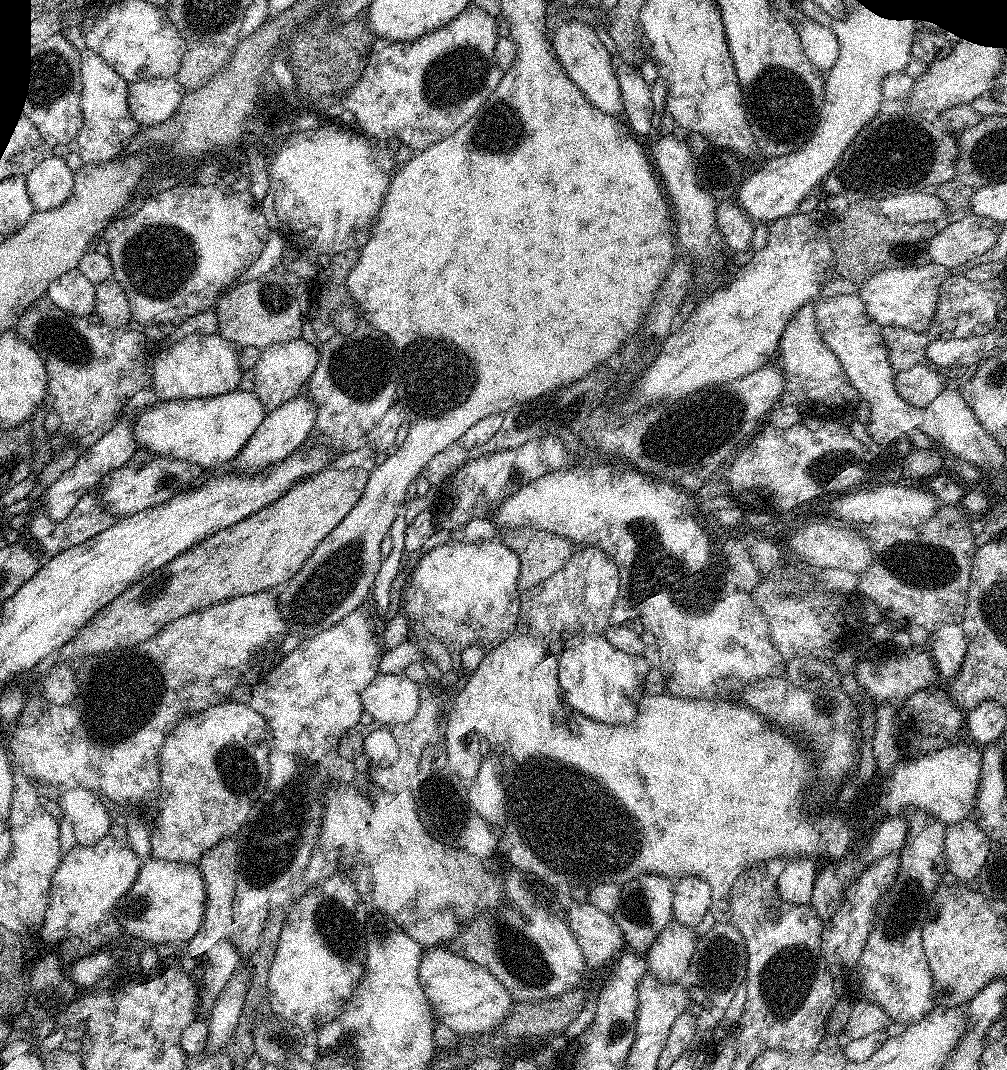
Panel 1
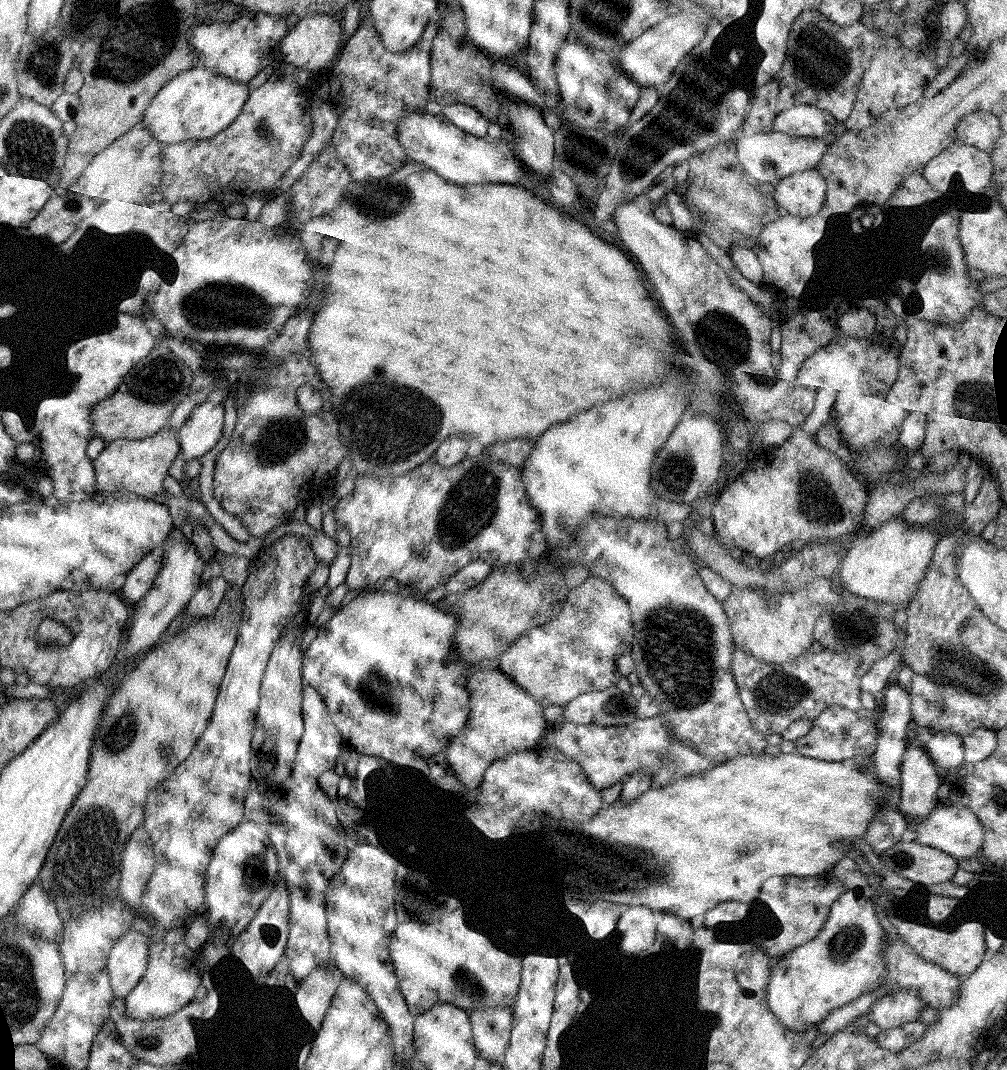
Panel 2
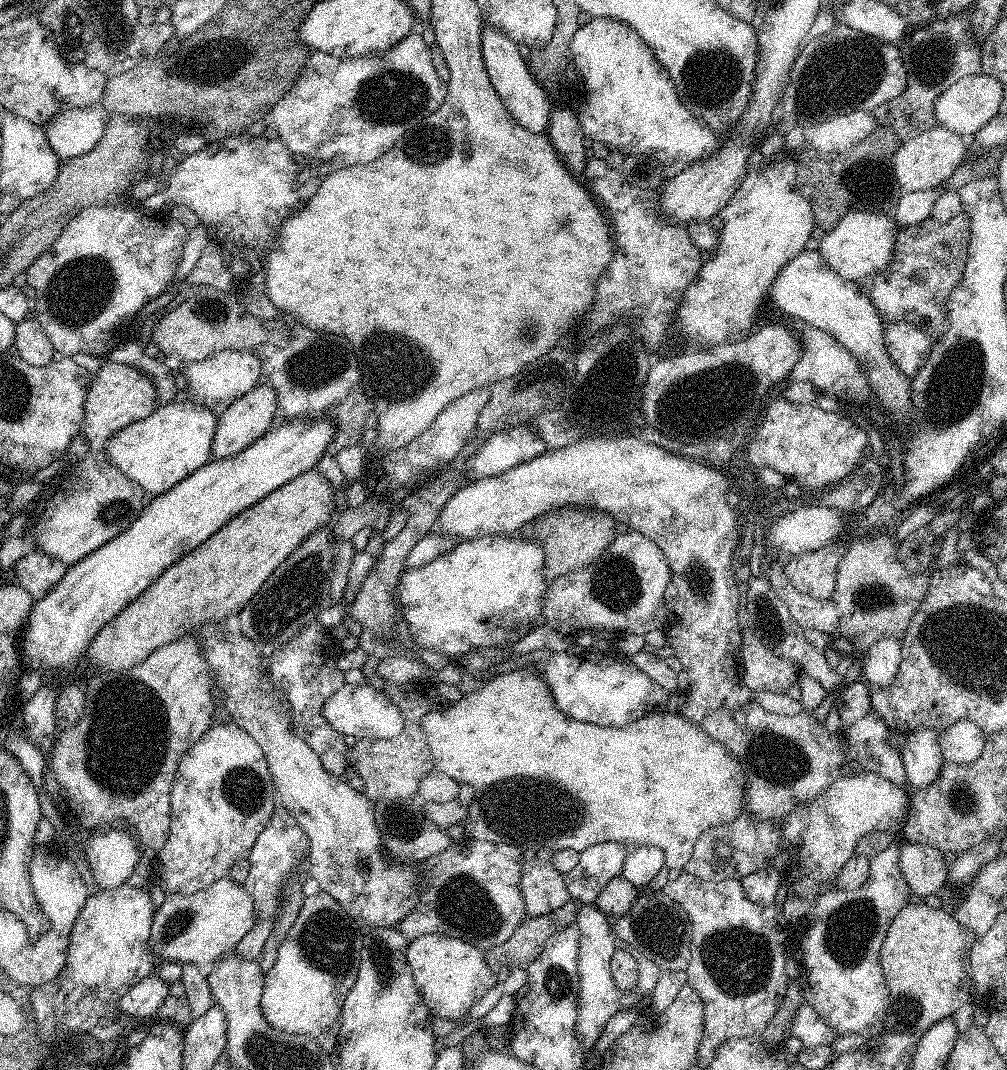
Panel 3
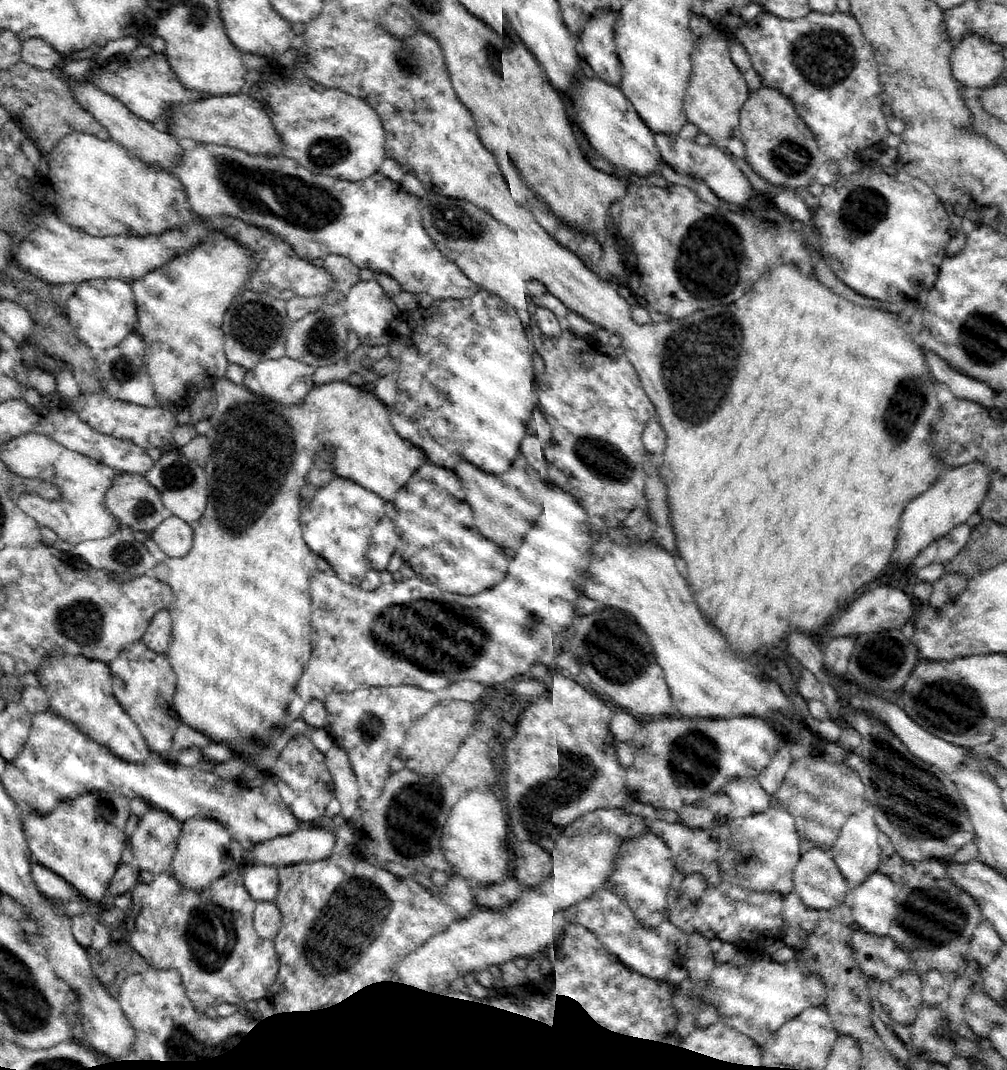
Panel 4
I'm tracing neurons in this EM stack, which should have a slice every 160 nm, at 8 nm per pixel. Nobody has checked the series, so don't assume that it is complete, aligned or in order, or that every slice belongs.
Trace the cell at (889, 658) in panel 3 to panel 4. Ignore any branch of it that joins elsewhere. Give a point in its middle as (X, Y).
(310, 845)

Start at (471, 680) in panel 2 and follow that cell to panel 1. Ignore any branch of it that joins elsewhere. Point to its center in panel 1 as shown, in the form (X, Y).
(707, 788)

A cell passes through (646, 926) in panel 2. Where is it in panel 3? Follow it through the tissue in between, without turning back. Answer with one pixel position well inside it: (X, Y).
(643, 863)

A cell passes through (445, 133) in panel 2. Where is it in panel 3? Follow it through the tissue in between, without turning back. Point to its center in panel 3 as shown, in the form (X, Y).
(528, 103)

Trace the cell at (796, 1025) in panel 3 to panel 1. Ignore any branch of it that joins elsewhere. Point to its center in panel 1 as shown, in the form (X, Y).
(864, 1019)

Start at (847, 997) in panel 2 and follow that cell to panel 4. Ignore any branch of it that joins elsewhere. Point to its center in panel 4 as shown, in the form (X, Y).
(83, 691)

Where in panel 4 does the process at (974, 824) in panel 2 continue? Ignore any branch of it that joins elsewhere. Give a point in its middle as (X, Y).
(201, 852)

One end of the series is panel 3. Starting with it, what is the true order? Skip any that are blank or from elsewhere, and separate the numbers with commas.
3, 1, 4, 2

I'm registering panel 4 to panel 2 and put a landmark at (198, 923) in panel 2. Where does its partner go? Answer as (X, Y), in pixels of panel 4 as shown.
(305, 80)

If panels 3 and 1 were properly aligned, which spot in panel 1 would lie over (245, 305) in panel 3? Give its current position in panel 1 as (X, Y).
(309, 294)

